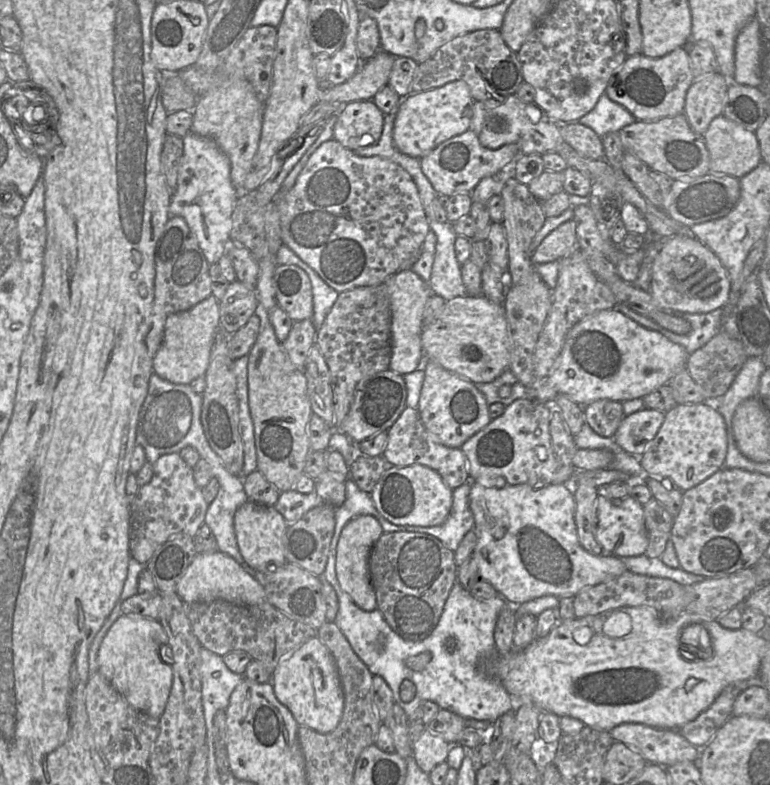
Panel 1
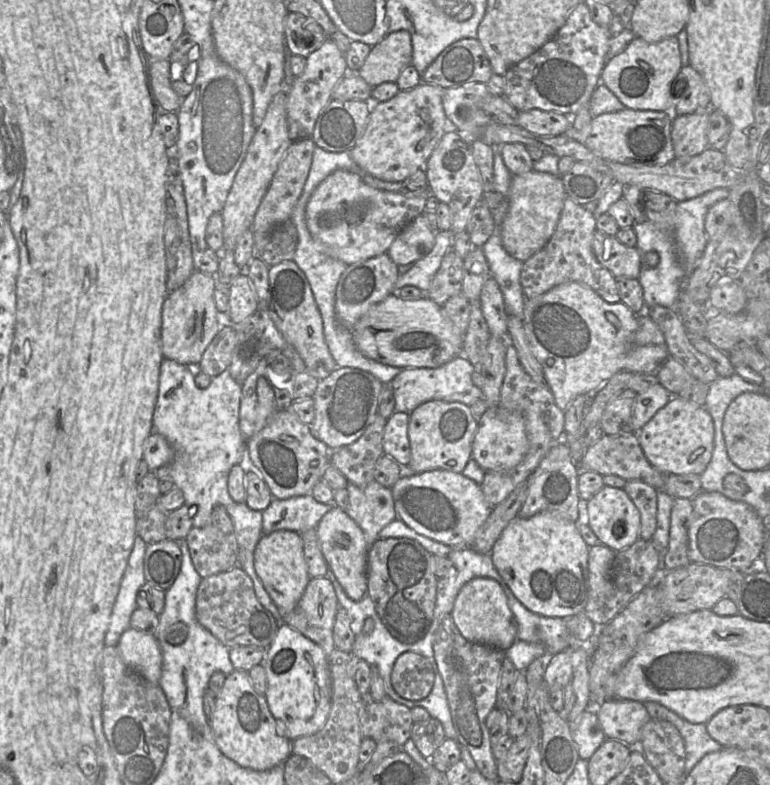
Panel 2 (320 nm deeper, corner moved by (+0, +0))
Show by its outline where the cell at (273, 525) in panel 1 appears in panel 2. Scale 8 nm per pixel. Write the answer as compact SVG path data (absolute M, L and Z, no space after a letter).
M277 530L262 535L254 551L254 569L281 617L288 615L301 599L311 578L304 558L301 534L291 530Z

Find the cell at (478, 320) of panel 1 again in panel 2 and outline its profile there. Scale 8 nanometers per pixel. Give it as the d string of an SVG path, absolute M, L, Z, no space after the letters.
M398 292L389 294L352 327L352 337L366 357L400 368L434 368L463 355L464 334L449 319L443 306L424 293L419 299L412 300L401 298Z

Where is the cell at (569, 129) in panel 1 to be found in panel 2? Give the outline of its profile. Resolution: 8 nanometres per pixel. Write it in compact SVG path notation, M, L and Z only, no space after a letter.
M533 109L519 112L517 125L536 135L559 136L571 127L571 116Z

